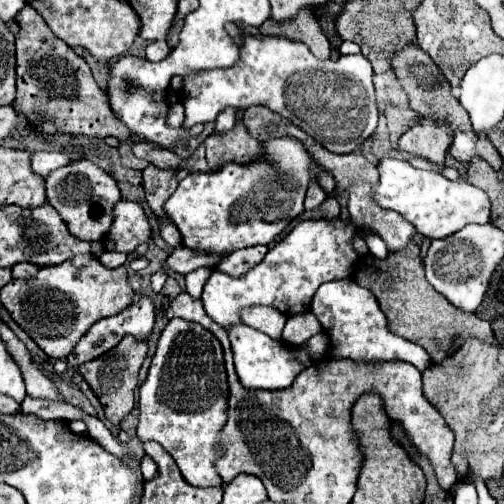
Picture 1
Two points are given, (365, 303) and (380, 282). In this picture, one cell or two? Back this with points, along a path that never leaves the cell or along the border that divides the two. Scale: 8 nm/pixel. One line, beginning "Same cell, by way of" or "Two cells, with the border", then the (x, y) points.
Two cells, with the border (350, 278), (354, 279), (360, 286), (372, 291), (372, 294), (377, 298), (382, 312), (386, 315), (388, 330), (392, 334), (421, 346), (428, 353)

